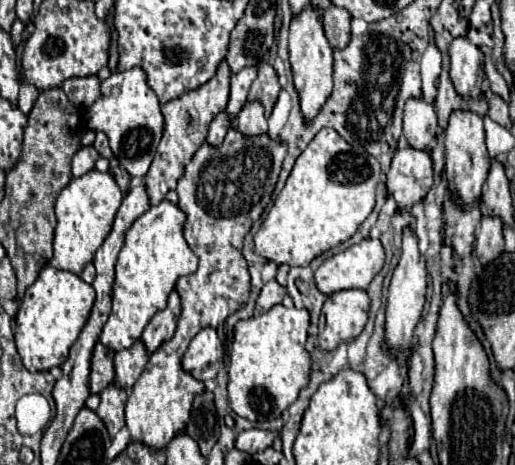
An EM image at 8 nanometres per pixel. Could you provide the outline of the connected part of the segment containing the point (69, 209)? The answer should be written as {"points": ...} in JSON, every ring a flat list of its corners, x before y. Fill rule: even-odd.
{"points":[[89,170,87,174,73,178,67,188,61,190,57,202,55,202,55,216,57,216,57,228,55,228,55,240,53,240,53,258,49,264,57,270,69,270,73,274,81,274,85,264,89,264,101,246,101,242,107,238,115,212,119,210,123,200,123,194,115,182,115,178,109,172]]}

